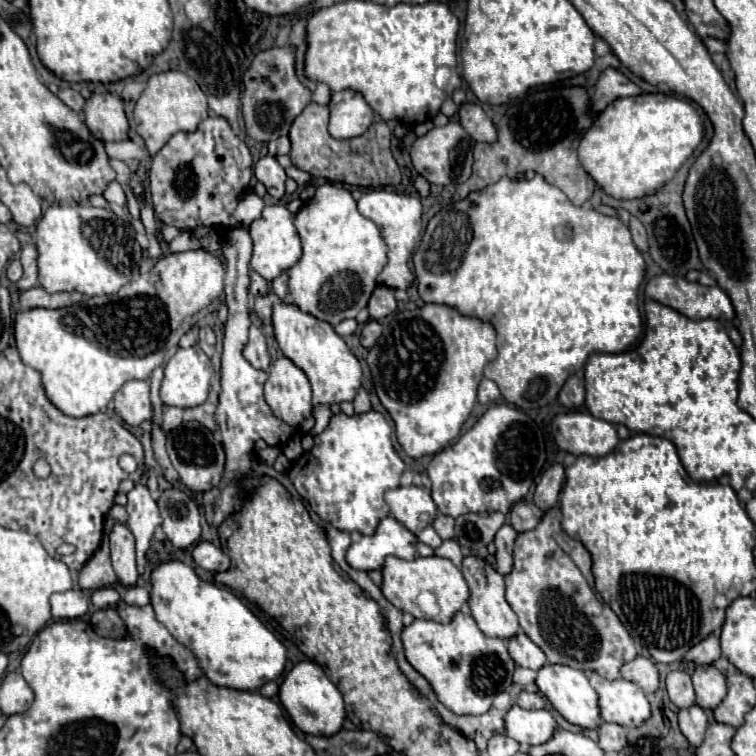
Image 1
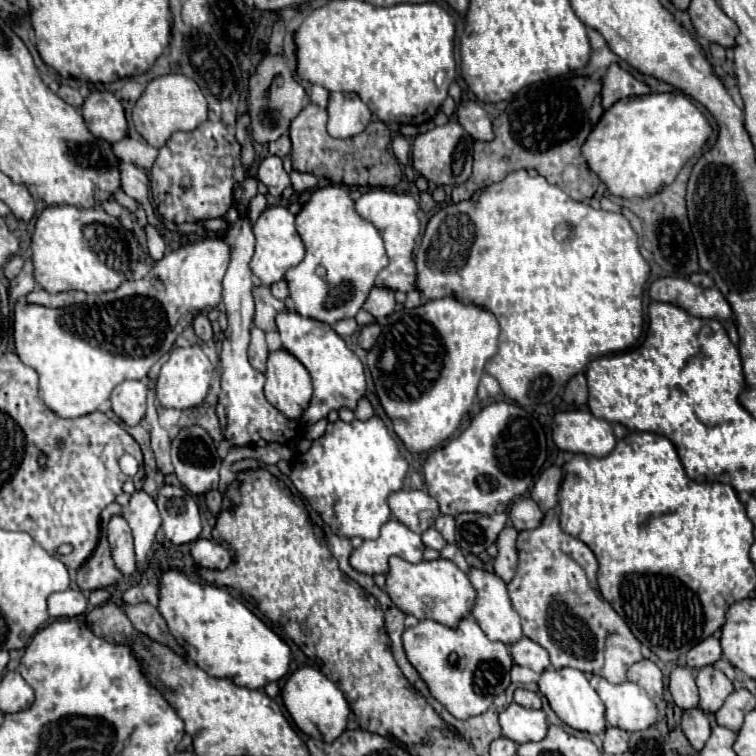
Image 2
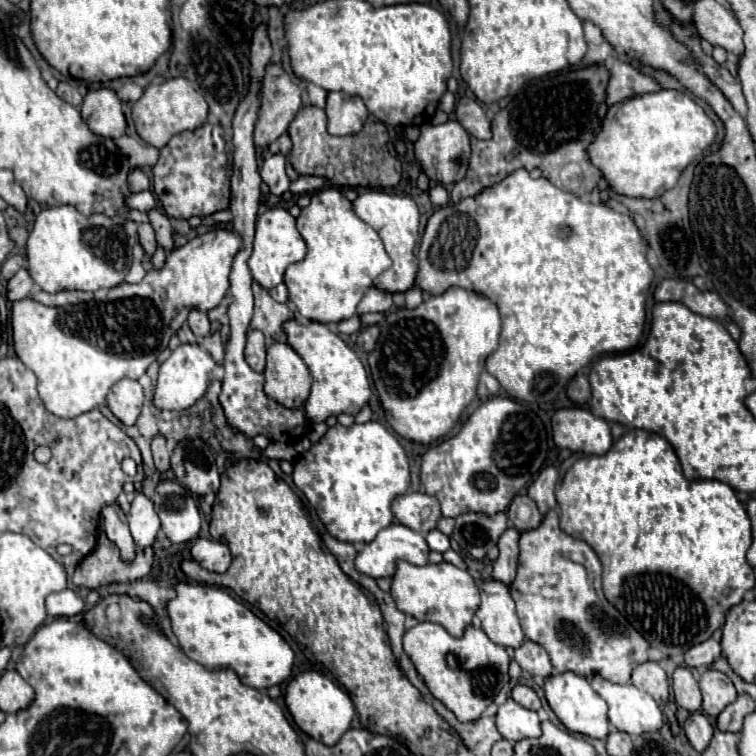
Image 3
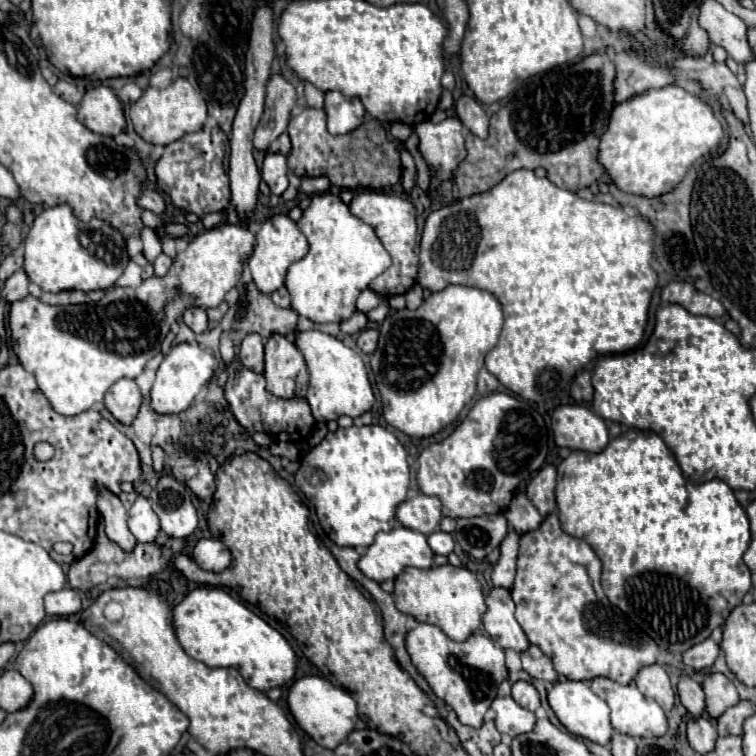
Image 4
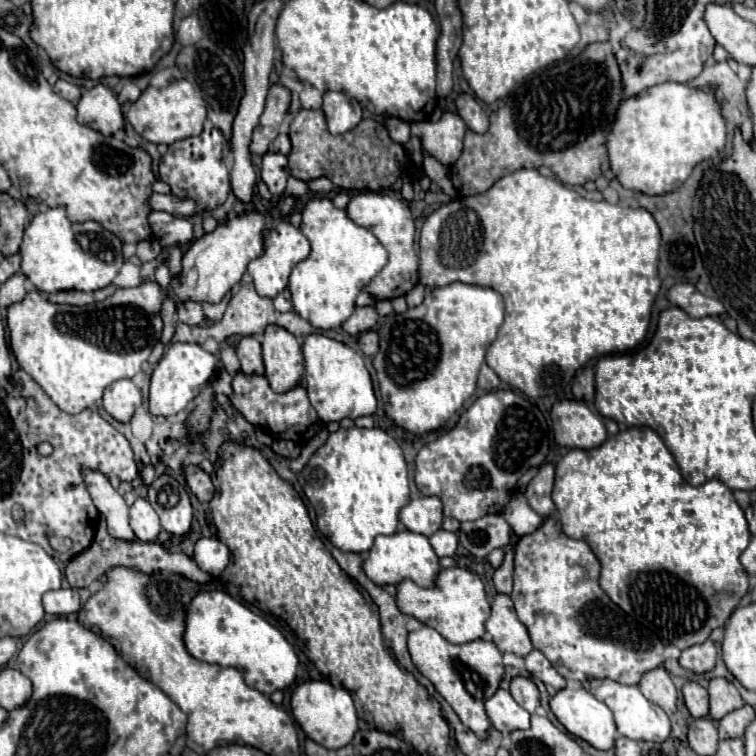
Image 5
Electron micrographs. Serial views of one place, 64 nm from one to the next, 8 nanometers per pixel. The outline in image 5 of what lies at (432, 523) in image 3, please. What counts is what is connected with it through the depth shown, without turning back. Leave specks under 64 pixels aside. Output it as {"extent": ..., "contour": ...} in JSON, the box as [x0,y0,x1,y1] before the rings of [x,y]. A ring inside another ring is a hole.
{"extent":[400,496,442,536],"contour":[[[420,496],[410,500],[408,506],[400,510],[400,522],[416,534],[432,536],[442,526],[442,502],[434,496]]]}

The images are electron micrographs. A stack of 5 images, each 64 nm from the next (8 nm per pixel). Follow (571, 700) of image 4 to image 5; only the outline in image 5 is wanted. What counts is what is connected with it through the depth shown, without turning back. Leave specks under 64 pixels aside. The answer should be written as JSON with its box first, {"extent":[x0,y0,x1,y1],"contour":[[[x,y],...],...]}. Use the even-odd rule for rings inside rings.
{"extent":[550,688,618,750],"contour":[[[564,688],[560,690],[556,696],[552,696],[550,700],[550,708],[556,714],[558,722],[572,734],[578,736],[582,740],[586,740],[590,746],[594,746],[596,750],[610,750],[614,748],[614,742],[618,738],[616,732],[616,724],[614,724],[614,716],[610,712],[610,708],[596,700],[590,692],[586,692],[584,688]]]}

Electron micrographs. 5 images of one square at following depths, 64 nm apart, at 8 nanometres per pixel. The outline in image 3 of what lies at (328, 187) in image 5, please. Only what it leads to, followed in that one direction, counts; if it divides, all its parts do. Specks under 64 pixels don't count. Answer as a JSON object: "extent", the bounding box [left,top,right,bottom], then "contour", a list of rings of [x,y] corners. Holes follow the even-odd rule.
{"extent":[290,176,326,194],"contour":[[[298,176],[298,180],[292,182],[290,190],[294,194],[310,194],[310,192],[322,190],[324,186],[326,186],[324,178],[318,178],[318,176]]]}

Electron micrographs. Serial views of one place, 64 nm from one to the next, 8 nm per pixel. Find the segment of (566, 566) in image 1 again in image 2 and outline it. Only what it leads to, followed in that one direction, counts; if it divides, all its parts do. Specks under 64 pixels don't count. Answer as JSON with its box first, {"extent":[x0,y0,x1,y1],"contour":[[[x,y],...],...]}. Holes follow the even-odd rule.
{"extent":[508,510,644,684],"contour":[[[548,510],[542,524],[534,530],[526,530],[518,534],[518,570],[512,582],[508,582],[508,592],[522,618],[522,632],[526,638],[538,642],[548,654],[552,668],[576,668],[580,672],[590,672],[606,678],[612,684],[626,682],[626,670],[644,660],[638,638],[630,632],[628,624],[616,614],[616,610],[602,600],[596,590],[590,586],[586,572],[580,564],[576,564],[568,554],[560,550],[562,530],[558,526],[558,510]]]}

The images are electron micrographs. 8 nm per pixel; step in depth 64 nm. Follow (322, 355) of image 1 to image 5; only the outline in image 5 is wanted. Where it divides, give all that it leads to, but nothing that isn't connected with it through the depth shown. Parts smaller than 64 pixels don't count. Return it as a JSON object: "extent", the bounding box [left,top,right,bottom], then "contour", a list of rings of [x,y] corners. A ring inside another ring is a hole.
{"extent":[304,334,376,422],"contour":[[[310,334],[304,340],[304,360],[306,360],[306,388],[312,406],[316,408],[320,420],[340,422],[342,418],[372,416],[376,412],[376,396],[370,380],[370,372],[358,352],[350,346],[336,342],[322,334]]]}

